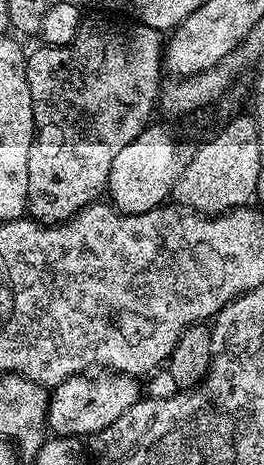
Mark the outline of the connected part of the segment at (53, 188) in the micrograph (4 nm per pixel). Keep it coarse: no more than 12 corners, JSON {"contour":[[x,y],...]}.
{"contour":[[91,16],[26,57],[27,212],[58,226],[152,123],[165,36]]}

